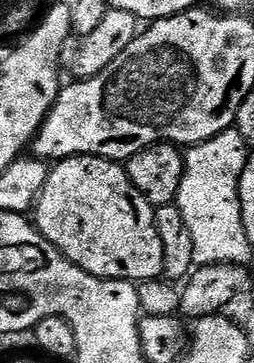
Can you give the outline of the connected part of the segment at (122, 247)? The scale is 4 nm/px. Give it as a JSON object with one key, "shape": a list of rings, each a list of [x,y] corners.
{"shape":[[[77,156],[57,161],[48,171],[48,179],[34,205],[34,225],[42,237],[58,248],[75,266],[81,266],[96,278],[116,278],[139,284],[155,282],[164,273],[162,240],[156,227],[156,211],[132,186],[127,169],[108,158]]]}

